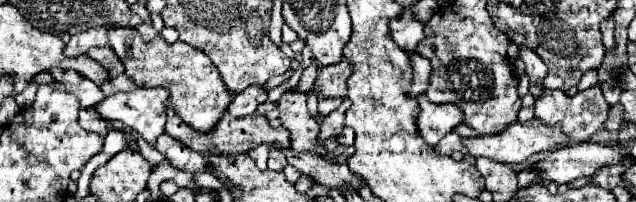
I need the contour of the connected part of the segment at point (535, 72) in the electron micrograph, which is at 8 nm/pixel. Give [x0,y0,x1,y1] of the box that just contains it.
[518,46,548,98]

